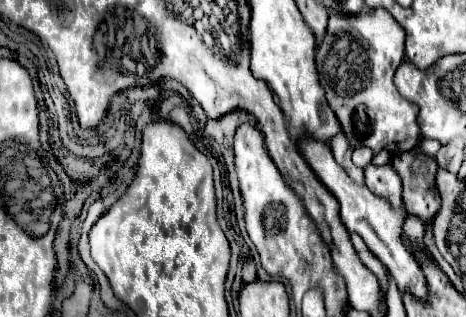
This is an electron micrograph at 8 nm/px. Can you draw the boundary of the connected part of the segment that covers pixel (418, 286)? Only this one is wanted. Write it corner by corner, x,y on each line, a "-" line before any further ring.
298,140
298,148
314,174
322,180
322,184
334,194
334,198
340,202
340,216
348,232
356,232
362,236
370,252
388,268
392,278
398,284
398,290
408,290
412,296
418,296
420,300
426,298
426,278
422,270
418,268
416,258
408,252
408,246
402,242
402,222
404,222
404,208
390,206
388,200
372,194
366,186
358,186
352,182
352,178
340,168
340,164
334,160
334,154
328,144
322,144
320,140

